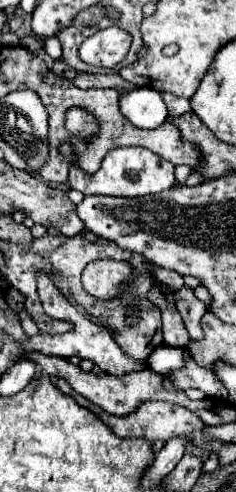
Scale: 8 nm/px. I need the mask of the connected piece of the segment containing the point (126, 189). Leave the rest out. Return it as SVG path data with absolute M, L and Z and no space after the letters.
M62 144L58 148L58 154L62 156L62 160L66 160L70 164L70 174L68 174L68 186L72 190L80 190L82 194L88 196L122 196L122 198L132 198L132 196L144 196L144 194L156 194L162 192L170 186L174 186L174 166L162 158L158 158L154 152L146 150L146 148L138 148L138 146L120 146L120 148L112 148L98 172L88 174L78 166L78 156L74 152L72 144Z

